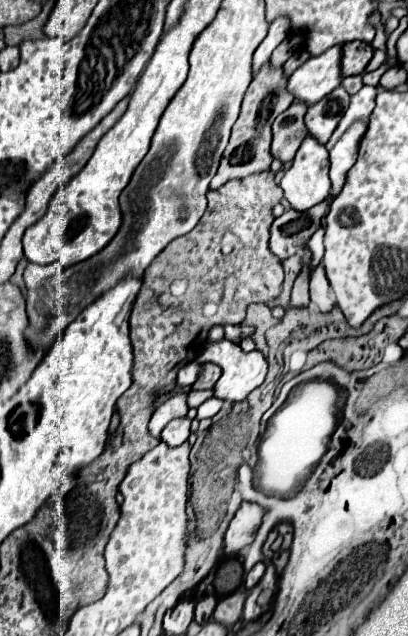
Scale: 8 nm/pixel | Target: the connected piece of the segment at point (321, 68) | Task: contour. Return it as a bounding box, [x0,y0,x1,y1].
[286,46,342,106]

